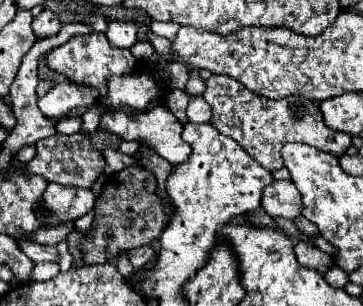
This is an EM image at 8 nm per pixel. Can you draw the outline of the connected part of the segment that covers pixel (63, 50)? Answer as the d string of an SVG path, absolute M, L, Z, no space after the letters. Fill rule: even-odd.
M89 33L89 35L75 35L65 45L55 47L47 55L47 65L53 71L63 73L73 83L95 87L99 91L99 99L105 99L107 97L107 81L113 75L129 75L129 73L135 73L135 69L139 65L139 59L135 59L129 49L113 47L109 43L109 39L107 39L105 33Z

